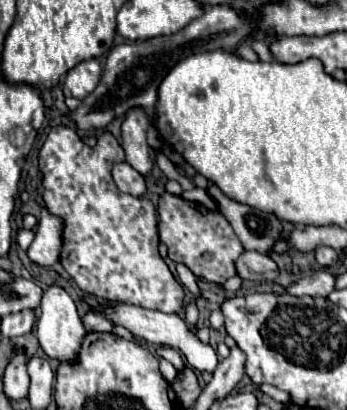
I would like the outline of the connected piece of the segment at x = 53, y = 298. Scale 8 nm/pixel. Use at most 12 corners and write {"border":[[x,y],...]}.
{"border":[[65,288],[43,292],[37,338],[73,362],[87,330]]}

